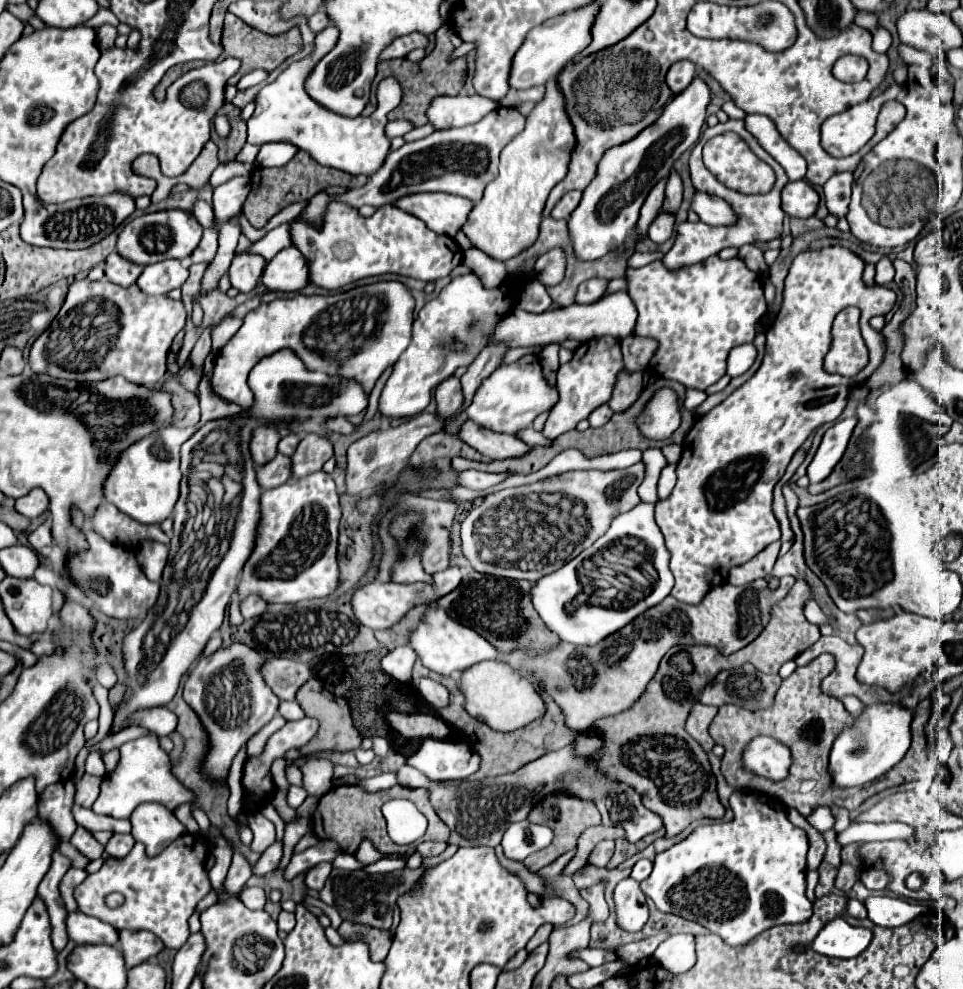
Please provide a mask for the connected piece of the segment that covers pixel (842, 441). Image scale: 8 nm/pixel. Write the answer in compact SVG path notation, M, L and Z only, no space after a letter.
M843 419L825 431L819 449L807 467L807 477L811 483L819 483L819 481L827 479L827 475L831 475L833 467L839 463L839 459L845 453L845 447L849 443L855 423L857 423L857 419L855 421Z

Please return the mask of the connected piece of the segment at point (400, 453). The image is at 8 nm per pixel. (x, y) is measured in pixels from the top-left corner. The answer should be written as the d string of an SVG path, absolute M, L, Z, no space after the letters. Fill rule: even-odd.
M419 413L411 417L407 423L389 429L377 429L367 437L351 443L347 449L347 471L345 471L345 491L349 495L359 495L363 491L371 491L383 481L395 479L409 463L409 455L415 451L419 441L429 435L441 433L447 427L447 421L439 413Z

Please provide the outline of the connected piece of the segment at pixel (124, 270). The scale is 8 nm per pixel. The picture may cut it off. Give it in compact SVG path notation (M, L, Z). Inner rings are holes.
M113 251L113 253L107 257L107 261L105 261L105 275L107 275L107 279L109 279L111 283L121 285L121 287L133 285L133 283L139 279L141 271L143 271L141 265L135 265L135 263L131 263L131 261L119 257L117 251Z

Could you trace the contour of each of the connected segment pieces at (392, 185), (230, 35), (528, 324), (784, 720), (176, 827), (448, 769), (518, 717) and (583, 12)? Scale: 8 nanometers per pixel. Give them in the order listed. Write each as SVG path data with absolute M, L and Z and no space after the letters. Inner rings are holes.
M497 107L495 111L487 113L479 123L475 125L465 125L457 129L445 129L445 131L435 131L425 139L405 143L401 149L391 151L383 163L383 167L367 181L367 185L353 189L345 195L339 197L329 197L327 193L317 193L309 207L303 211L307 219L313 223L321 223L323 219L323 209L331 199L343 201L353 207L361 205L387 205L393 203L395 199L409 195L409 193L423 193L423 191L443 191L443 193L453 193L461 195L465 199L471 199L477 203L483 197L485 185L497 177L497 165L499 165L499 153L501 149L525 127L523 115L517 113L513 107Z
M227 13L225 17L225 29L223 29L223 39L221 39L221 45L223 45L223 53L219 59L227 59L227 57L237 57L241 59L241 67L235 75L243 75L243 73L249 73L249 71L255 71L255 69L265 69L265 71L273 71L275 67L279 67L289 55L297 53L303 43L301 43L301 35L299 35L299 29L291 29L283 35L277 35L277 37L271 37L271 35L265 35L253 27L249 27L247 23L243 23L239 17Z
M615 291L609 295L603 295L599 301L591 305L569 305L561 309L549 309L541 315L515 309L511 311L495 329L495 335L491 337L491 343L505 341L509 347L533 347L533 345L547 345L547 343L561 343L565 339L575 339L579 343L611 335L615 339L625 339L633 335L635 329L635 303L629 299L627 291Z
M825 653L825 655L819 655L817 659L813 659L809 665L797 667L787 679L783 679L783 683L781 683L781 687L775 695L775 703L769 709L747 711L745 707L739 707L739 705L721 705L719 707L719 713L711 721L709 733L715 741L715 729L719 729L717 731L717 743L725 747L725 755L721 759L721 773L725 777L727 785L731 785L733 789L763 791L769 797L779 799L787 807L795 807L803 817L807 817L815 807L827 805L827 803L829 805L839 803L841 807L847 807L851 811L851 809L857 809L865 799L869 799L871 795L875 795L875 793L879 793L887 787L921 780L921 775L925 773L925 761L927 761L927 737L925 737L925 723L923 721L929 719L931 707L933 707L933 703L929 699L923 699L917 705L917 713L915 713L913 721L919 721L919 723L913 723L911 747L909 747L907 755L895 765L895 769L887 771L887 775L883 775L881 779L871 781L863 787L853 787L853 789L839 791L831 785L831 775L829 775L829 769L827 769L831 745L833 745L837 733L853 723L853 717L843 707L843 703L821 691L821 681L833 669L835 669L835 657ZM757 735L775 737L791 749L793 765L791 765L791 771L789 771L789 779L783 779L781 783L773 783L769 779L763 779L763 777L753 777L749 771L745 771L739 765L743 747L747 745L749 739L753 739ZM801 781L813 781L815 787L807 793L801 793Z
M143 803L131 815L133 831L131 835L145 845L149 857L159 855L169 843L185 833L185 827L177 817L159 803Z
M423 739L419 749L405 761L433 781L465 779L479 769L479 755L467 743Z
M483 661L475 663L475 667L469 667L461 673L459 689L465 695L467 713L481 723L487 723L495 731L515 731L545 713L545 703L535 693L535 687L515 669L501 661Z
M591 3L577 11L553 17L539 27L527 33L527 39L511 59L511 89L529 89L537 85L545 85L549 77L555 77L579 51L583 51L591 43L591 25L599 11L599 3Z

